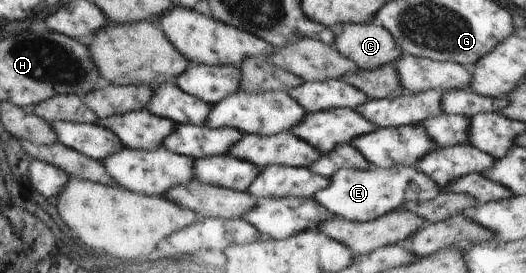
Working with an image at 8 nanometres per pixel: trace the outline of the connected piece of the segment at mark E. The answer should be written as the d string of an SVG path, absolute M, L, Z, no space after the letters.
M404 165L388 168L374 166L364 170L343 168L329 179L329 187L315 193L315 201L337 217L358 222L373 221L385 213L401 210L408 201L431 201L441 193L441 187L428 175L415 167Z

